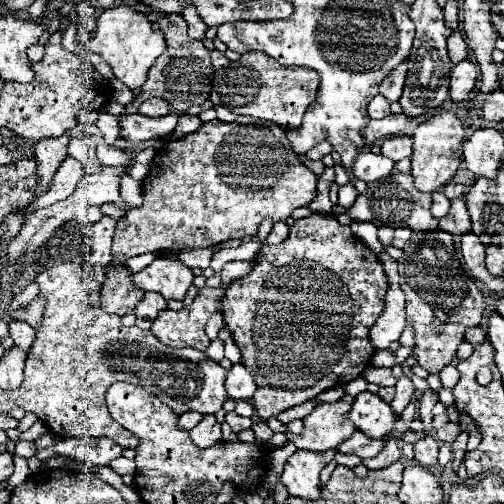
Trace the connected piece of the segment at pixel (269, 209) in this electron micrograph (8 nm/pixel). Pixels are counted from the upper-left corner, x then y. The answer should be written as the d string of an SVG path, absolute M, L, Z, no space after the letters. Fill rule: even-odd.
M218 119L204 123L198 131L166 143L166 147L156 153L150 163L150 173L142 181L144 205L130 209L116 225L112 243L112 255L116 261L124 263L142 253L214 247L228 239L250 237L256 235L258 225L264 219L286 221L294 209L312 203L318 177L298 161L298 155L288 143L286 131L274 123L258 127L244 121L248 119L238 119L238 123L222 123Z

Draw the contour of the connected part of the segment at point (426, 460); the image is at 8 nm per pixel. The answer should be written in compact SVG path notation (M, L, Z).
M430 435L414 443L414 459L424 467L434 467L438 457L438 441Z

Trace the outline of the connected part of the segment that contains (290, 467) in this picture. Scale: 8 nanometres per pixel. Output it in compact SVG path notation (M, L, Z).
M296 451L284 467L284 473L280 481L288 487L290 495L302 497L302 499L320 499L320 471L334 459L334 451L326 453L314 453L314 451Z

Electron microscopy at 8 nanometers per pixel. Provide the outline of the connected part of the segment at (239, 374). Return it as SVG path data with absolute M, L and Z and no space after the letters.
M242 363L232 365L232 369L226 375L226 391L230 399L252 399L256 391L256 381L254 377L246 371Z

